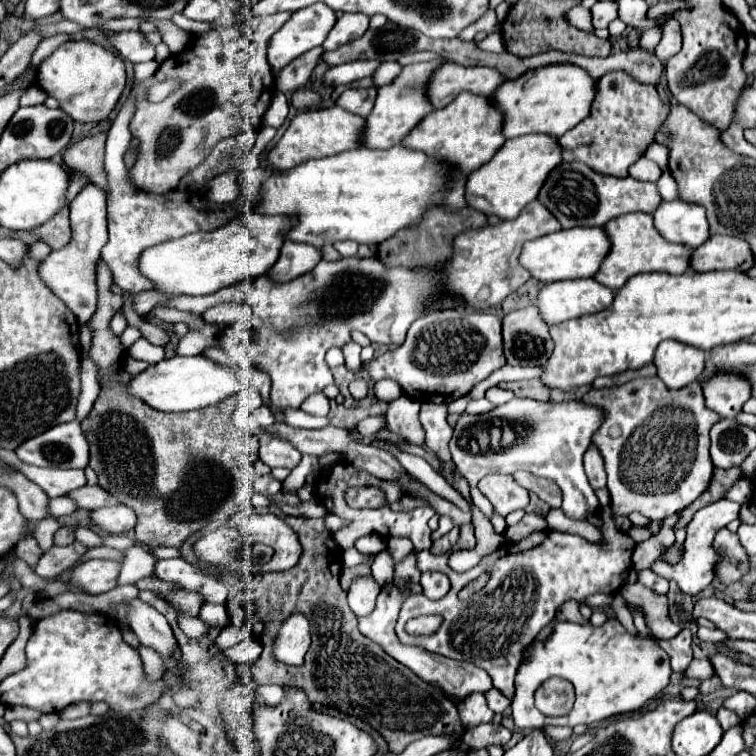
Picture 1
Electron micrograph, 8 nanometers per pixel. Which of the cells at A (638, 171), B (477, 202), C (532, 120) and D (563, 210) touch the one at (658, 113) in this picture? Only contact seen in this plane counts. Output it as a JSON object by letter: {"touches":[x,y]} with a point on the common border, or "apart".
{"A":{"touches":[633,163]},"B":{"touches":[560,150]},"C":{"touches":[586,116]},"D":{"touches":[595,170]}}

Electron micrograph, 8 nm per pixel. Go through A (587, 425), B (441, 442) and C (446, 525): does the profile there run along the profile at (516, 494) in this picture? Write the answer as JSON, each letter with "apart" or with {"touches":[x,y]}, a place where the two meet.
{"A":{"touches":[484,494]},"B":"apart","C":"apart"}

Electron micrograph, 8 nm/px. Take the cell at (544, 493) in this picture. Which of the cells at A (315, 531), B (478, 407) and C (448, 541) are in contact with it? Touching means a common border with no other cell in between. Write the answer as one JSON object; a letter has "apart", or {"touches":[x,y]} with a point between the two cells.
{"A":"apart","B":"apart","C":"apart"}

